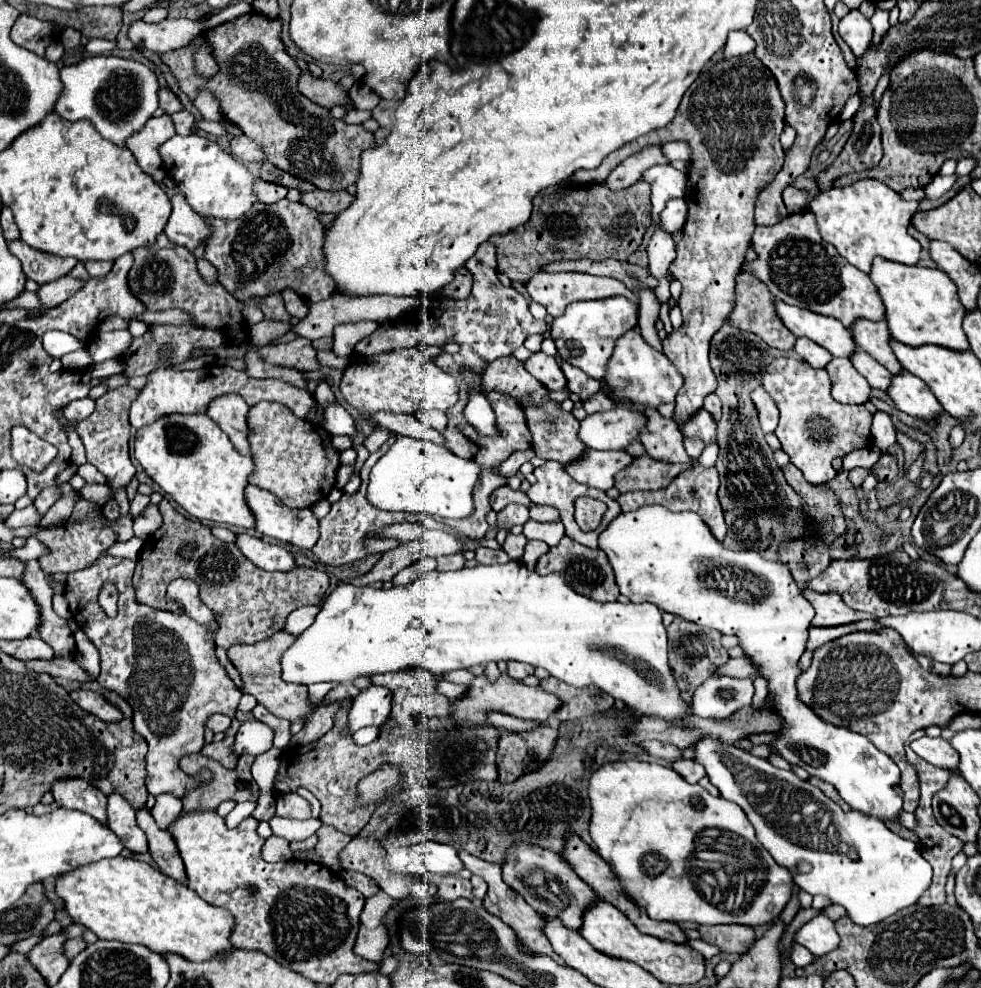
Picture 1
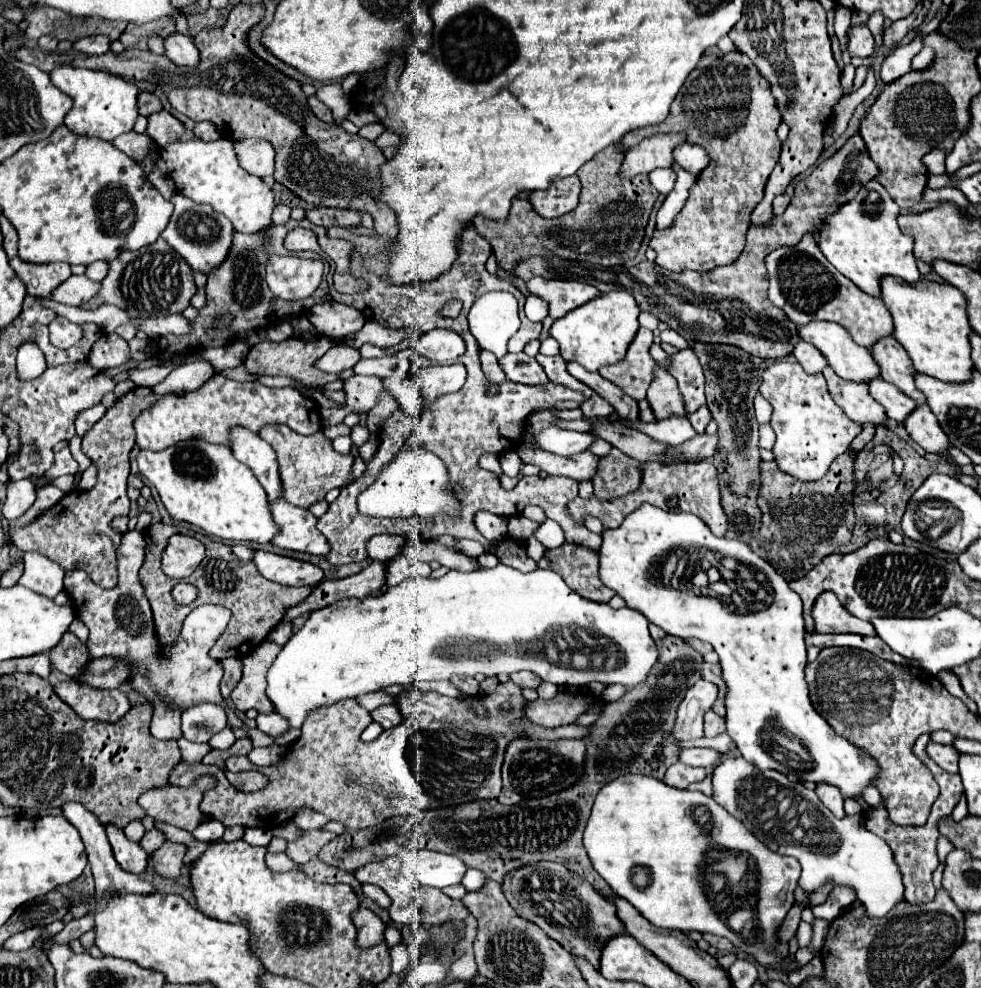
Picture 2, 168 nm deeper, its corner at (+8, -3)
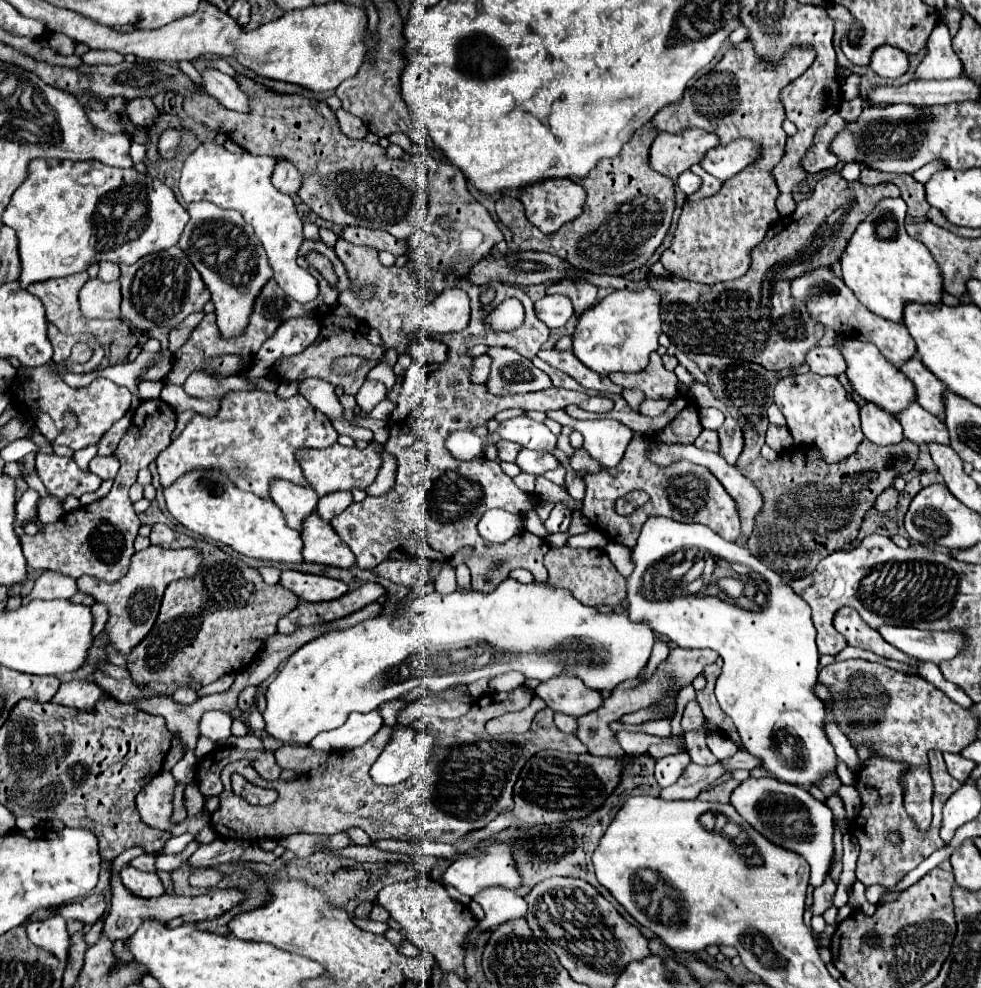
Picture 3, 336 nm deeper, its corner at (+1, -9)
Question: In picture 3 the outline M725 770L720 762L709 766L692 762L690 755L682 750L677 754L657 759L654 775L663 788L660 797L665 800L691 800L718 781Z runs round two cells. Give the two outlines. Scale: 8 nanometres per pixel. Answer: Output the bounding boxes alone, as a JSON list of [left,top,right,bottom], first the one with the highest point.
[[654,750,692,788],[660,762,725,800]]

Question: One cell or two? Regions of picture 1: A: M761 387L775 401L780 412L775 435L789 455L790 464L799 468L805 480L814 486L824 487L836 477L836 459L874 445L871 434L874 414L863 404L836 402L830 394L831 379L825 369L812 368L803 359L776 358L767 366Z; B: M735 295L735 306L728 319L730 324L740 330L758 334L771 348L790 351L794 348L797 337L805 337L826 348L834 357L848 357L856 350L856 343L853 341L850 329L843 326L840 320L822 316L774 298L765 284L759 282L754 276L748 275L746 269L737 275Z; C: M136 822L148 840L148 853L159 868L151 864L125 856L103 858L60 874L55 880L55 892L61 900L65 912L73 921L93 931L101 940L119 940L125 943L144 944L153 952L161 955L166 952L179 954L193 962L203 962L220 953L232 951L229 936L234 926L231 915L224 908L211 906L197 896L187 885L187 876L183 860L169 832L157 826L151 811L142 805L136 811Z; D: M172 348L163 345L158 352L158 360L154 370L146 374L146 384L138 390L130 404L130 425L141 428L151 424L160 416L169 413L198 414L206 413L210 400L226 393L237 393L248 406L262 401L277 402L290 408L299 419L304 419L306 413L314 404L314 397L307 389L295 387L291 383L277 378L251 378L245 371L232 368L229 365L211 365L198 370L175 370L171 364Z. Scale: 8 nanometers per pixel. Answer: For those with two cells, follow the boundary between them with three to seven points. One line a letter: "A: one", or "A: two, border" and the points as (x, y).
A: one
B: two, border (774, 298), (772, 300), (773, 311), (796, 337)
C: two, border (157, 869), (172, 877), (186, 884)
D: one

